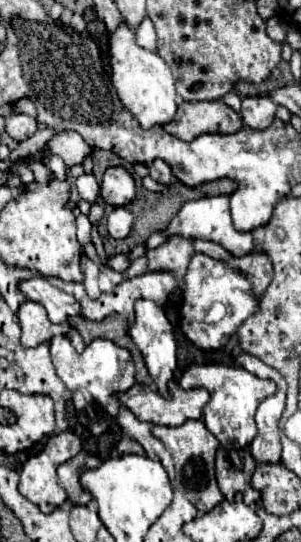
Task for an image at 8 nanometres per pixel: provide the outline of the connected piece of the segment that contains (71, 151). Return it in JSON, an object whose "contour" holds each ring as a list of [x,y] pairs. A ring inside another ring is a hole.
{"contour":[[[62,131],[56,133],[42,149],[38,149],[32,157],[38,161],[44,159],[42,153],[50,153],[50,155],[60,155],[66,163],[66,167],[72,167],[76,163],[82,163],[82,159],[86,155],[92,153],[92,149],[86,145],[86,141],[76,133],[76,131]]]}

